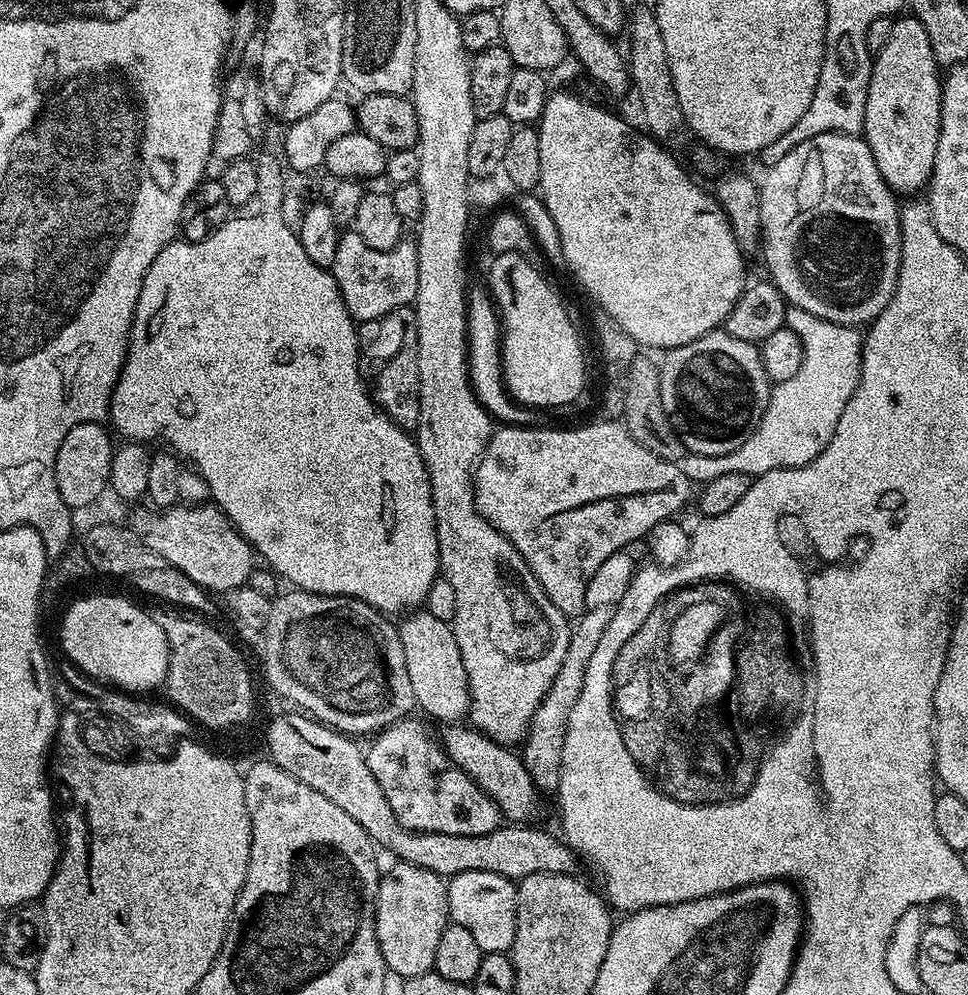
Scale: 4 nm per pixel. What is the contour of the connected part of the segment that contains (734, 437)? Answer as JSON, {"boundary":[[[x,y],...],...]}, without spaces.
{"boundary":[[[719,328],[686,346],[669,349],[663,356],[664,362],[662,360],[659,367],[663,409],[682,438],[685,449],[707,456],[733,452],[756,429],[771,396],[772,383],[762,366],[759,347]]]}

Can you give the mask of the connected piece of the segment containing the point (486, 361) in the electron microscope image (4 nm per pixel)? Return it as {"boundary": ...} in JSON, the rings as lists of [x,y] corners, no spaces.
{"boundary":[[[469,287],[466,292],[468,298],[468,375],[472,377],[472,390],[480,400],[480,405],[487,408],[497,421],[508,426],[532,426],[537,423],[537,409],[525,406],[512,399],[505,383],[502,367],[502,320],[498,309],[487,287]]]}

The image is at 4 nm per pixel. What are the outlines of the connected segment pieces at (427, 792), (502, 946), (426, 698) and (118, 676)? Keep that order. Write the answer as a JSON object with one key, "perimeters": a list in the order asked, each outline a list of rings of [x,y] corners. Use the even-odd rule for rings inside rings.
{"perimeters":[[[[412,719],[388,725],[366,748],[370,774],[378,778],[390,810],[416,832],[490,834],[501,827],[500,807],[448,757],[443,743],[432,737],[425,721]]],[[[470,870],[466,874],[458,874],[447,881],[448,914],[451,923],[462,926],[478,942],[484,953],[507,953],[514,942],[516,929],[516,884],[502,874],[490,874],[482,870]]],[[[413,611],[398,624],[402,650],[406,654],[406,670],[414,686],[416,708],[424,711],[425,717],[433,716],[443,722],[463,721],[472,707],[472,695],[468,689],[466,666],[462,664],[462,650],[458,650],[451,623],[432,612],[424,611]]],[[[84,596],[74,601],[60,624],[60,644],[64,647],[63,655],[85,675],[100,682],[109,680],[112,683],[109,685],[132,694],[147,693],[147,688],[156,688],[159,684],[161,687],[168,675],[168,643],[162,626],[154,622],[151,611],[143,612],[124,596]]]]}

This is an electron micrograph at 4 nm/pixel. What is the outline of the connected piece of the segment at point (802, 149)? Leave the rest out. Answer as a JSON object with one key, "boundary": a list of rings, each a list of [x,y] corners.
{"boundary":[[[827,132],[826,134],[818,134],[814,138],[810,138],[806,142],[802,142],[798,146],[794,146],[794,150],[790,150],[790,154],[786,154],[786,158],[782,158],[774,167],[767,169],[763,174],[764,184],[759,185],[760,189],[760,213],[762,214],[762,222],[760,223],[760,230],[762,233],[762,249],[764,248],[764,264],[768,267],[771,283],[775,284],[776,288],[783,294],[785,301],[791,307],[801,308],[810,314],[814,314],[823,320],[829,320],[835,324],[851,324],[853,326],[868,326],[872,321],[879,316],[880,311],[884,309],[890,302],[890,298],[896,289],[896,279],[898,278],[898,270],[900,269],[900,208],[896,204],[897,197],[894,195],[891,188],[882,178],[882,174],[878,170],[878,166],[874,162],[874,154],[870,154],[870,146],[859,135],[852,136],[848,132]]]}

